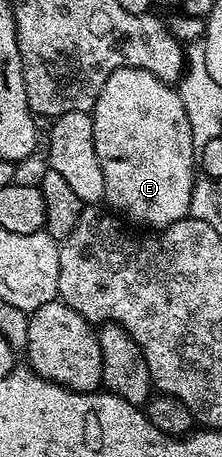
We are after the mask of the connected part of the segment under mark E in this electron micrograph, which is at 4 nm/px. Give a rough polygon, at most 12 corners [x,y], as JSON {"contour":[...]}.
{"contour":[[106,77],[90,114],[113,212],[189,218],[198,159],[177,88]]}

